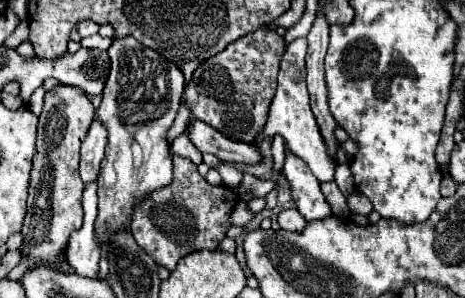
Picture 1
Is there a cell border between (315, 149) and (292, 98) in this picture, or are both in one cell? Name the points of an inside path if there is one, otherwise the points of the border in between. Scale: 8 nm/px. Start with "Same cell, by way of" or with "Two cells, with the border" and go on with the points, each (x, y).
Same cell, by way of (298, 136)

